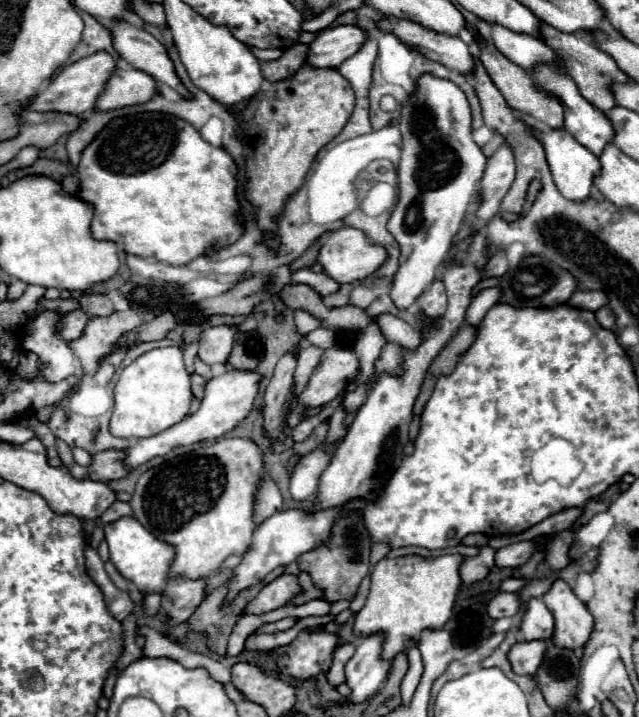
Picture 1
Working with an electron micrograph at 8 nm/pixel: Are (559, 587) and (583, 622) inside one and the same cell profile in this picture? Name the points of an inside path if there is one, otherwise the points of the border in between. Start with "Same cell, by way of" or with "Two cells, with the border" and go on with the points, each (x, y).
Same cell, by way of (555, 594), (570, 603)

